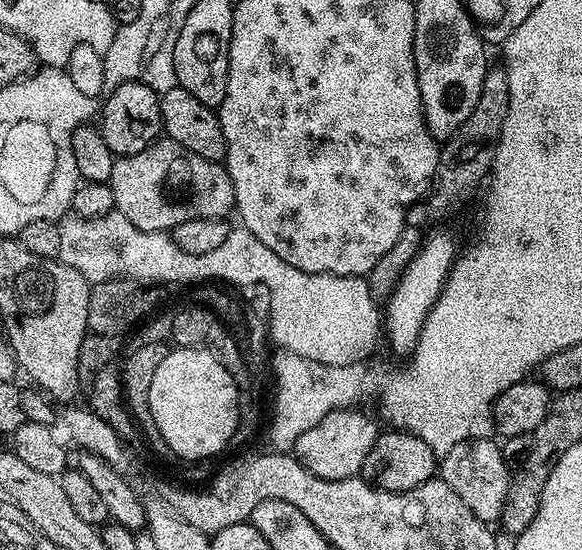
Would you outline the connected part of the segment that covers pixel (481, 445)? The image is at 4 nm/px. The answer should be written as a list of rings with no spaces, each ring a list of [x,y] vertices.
[[[470,438],[453,448],[441,459],[441,477],[465,505],[469,512],[488,524],[498,523],[501,512],[505,508],[505,496],[509,492],[512,467],[507,465],[498,441],[491,438]]]

